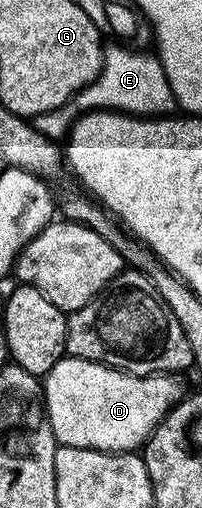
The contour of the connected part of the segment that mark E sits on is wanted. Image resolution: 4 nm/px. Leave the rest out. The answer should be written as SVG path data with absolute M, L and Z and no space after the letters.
M131 46L111 47L106 49L100 76L78 94L77 103L83 110L114 110L140 118L170 117L177 105L173 86L169 86L169 78L158 55L146 56L143 53L146 51L136 50Z

